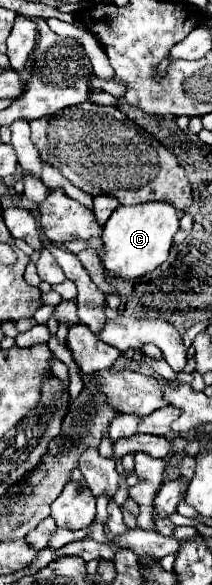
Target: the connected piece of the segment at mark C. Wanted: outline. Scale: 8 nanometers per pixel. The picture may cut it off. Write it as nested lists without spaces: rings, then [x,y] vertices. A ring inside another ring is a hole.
[[[163,201],[133,207],[119,205],[117,211],[113,211],[109,221],[105,223],[101,233],[101,241],[105,247],[103,257],[105,271],[115,275],[117,279],[139,279],[155,271],[159,265],[167,261],[169,249],[173,245],[173,235],[177,231],[179,231],[179,213]]]

